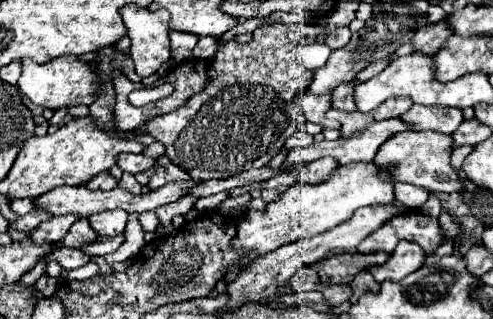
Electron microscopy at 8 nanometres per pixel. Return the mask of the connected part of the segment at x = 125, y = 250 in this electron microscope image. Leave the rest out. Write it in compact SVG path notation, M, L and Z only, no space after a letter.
M131 212L129 214L129 222L127 222L127 228L125 228L125 242L119 246L117 252L111 252L105 256L105 260L109 264L115 264L115 262L125 262L129 260L131 256L139 254L141 248L145 246L145 240L143 240L143 230L141 230L141 224L139 224L139 214Z

